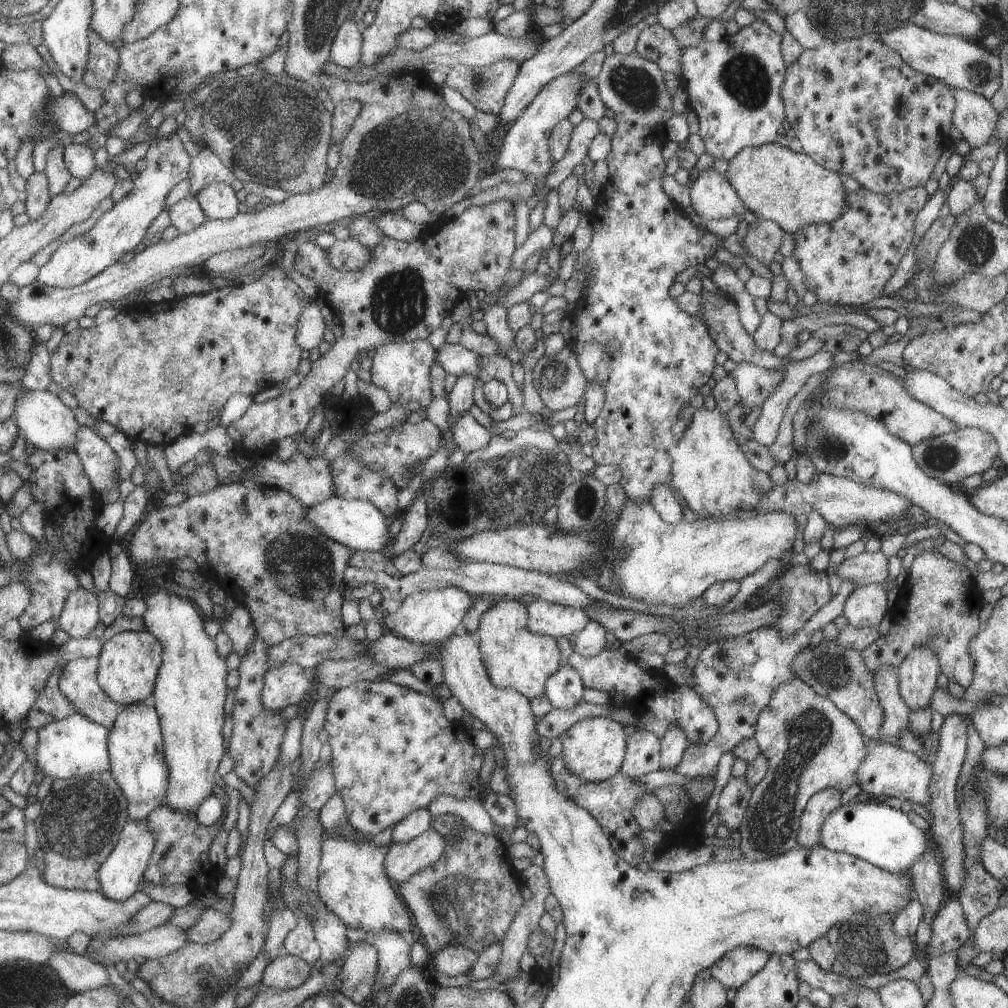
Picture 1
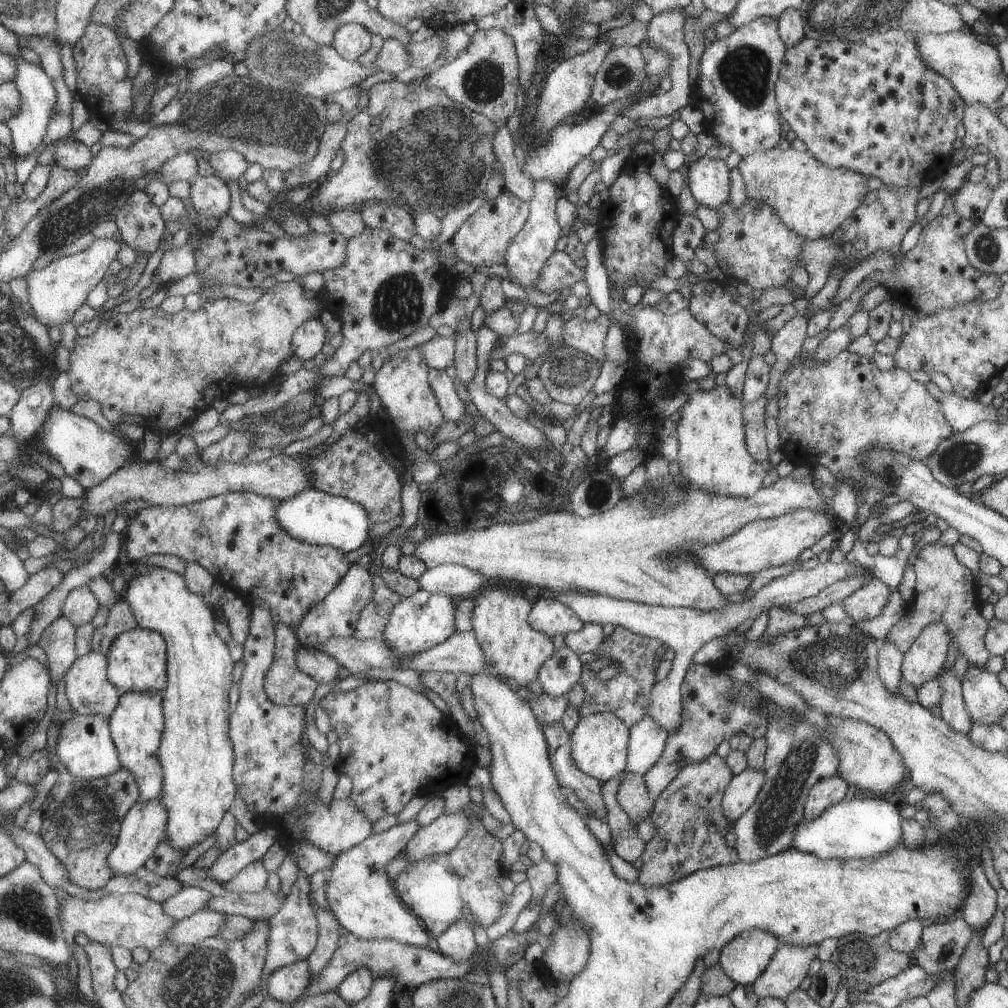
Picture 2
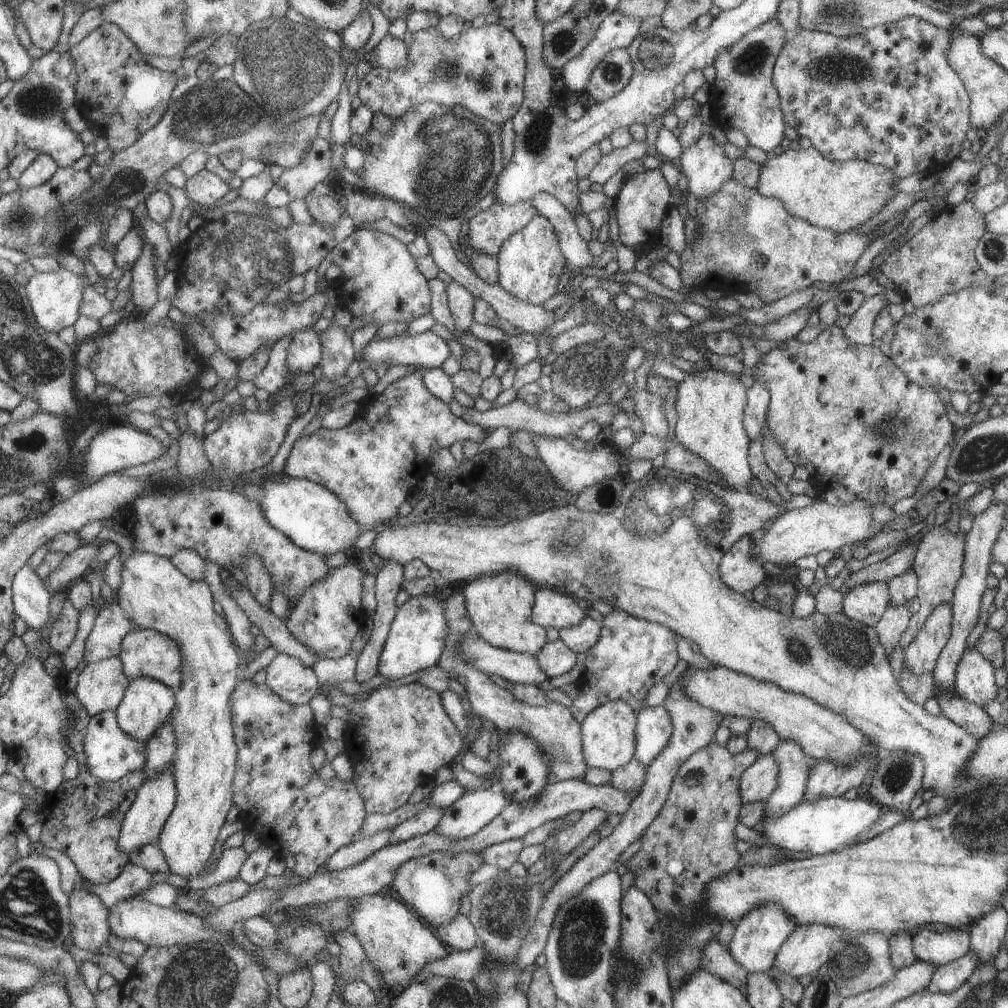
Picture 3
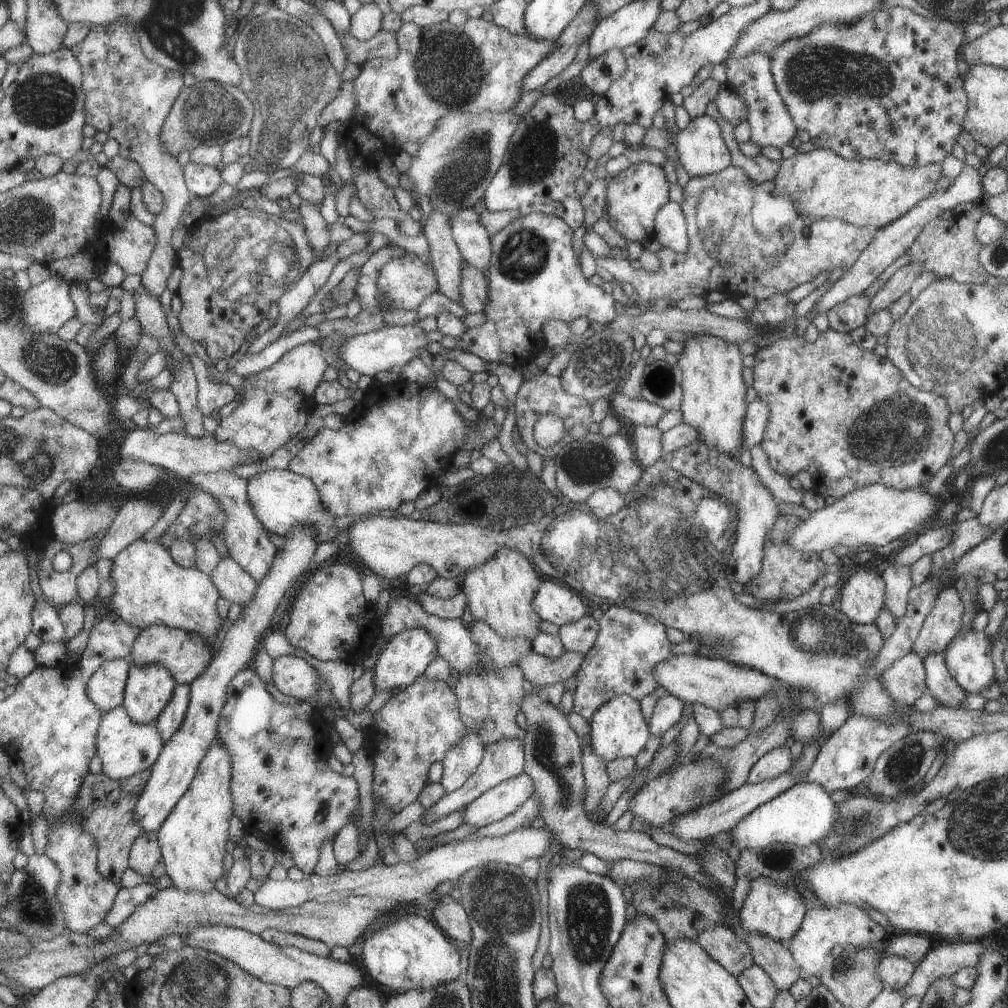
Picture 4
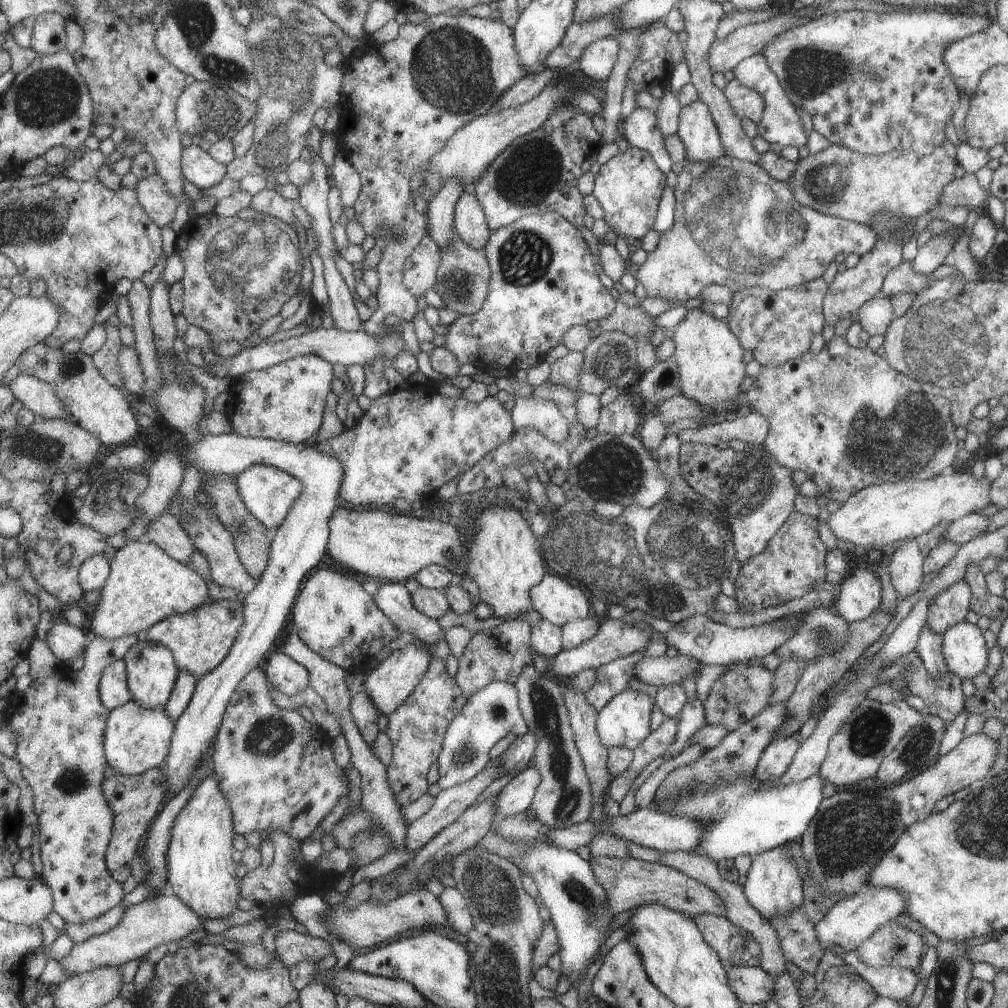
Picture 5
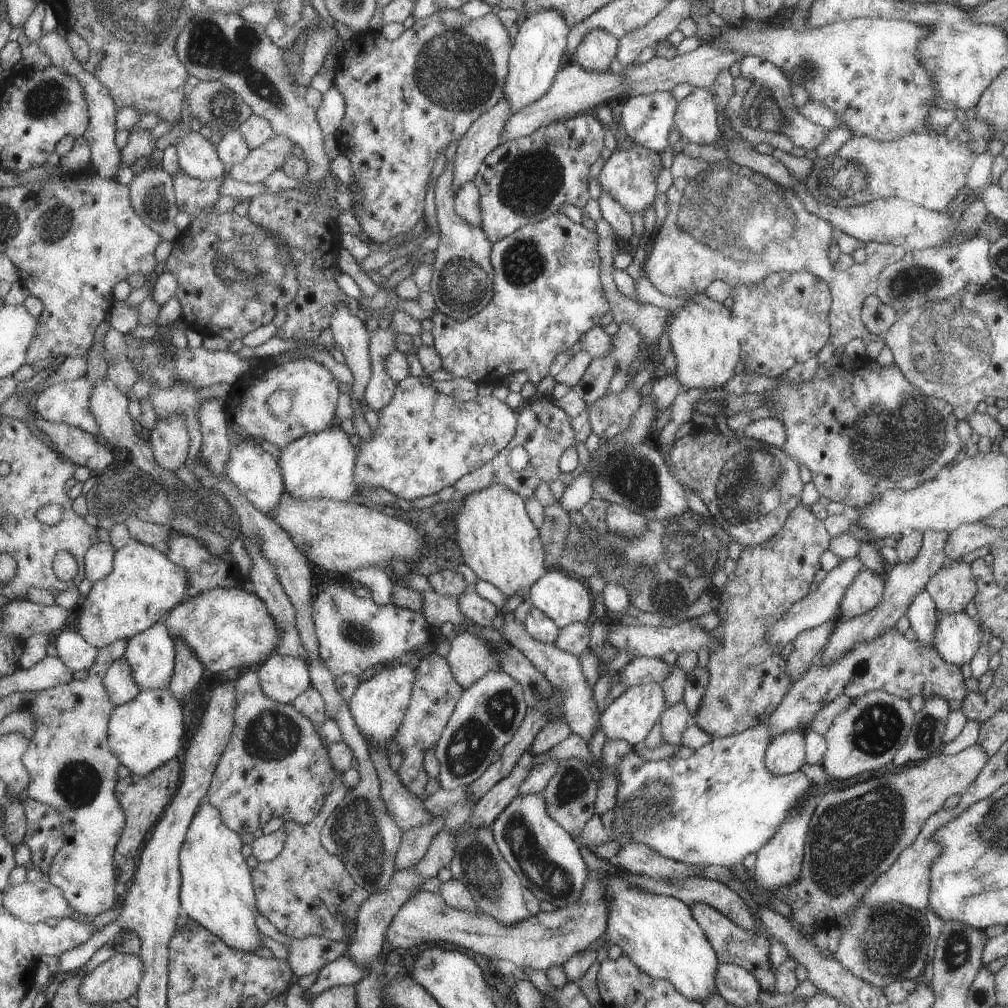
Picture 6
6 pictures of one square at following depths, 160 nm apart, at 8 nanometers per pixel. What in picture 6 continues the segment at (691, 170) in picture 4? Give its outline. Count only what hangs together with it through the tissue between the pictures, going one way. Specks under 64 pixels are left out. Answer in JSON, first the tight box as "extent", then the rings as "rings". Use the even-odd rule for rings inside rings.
{"extent":[674,87,720,145],"rings":[[[703,87],[694,89],[683,100],[680,100],[674,110],[674,126],[678,129],[683,140],[696,145],[706,145],[717,141],[717,134],[720,134],[715,120],[715,106],[713,106],[713,96]]]}

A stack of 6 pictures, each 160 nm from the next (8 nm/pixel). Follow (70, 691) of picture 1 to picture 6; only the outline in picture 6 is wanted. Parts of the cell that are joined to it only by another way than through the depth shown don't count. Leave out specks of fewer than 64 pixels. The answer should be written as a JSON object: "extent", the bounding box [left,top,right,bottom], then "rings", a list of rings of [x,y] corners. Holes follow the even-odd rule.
{"extent":[104,656,143,706],"rings":[[[126,656],[118,658],[107,671],[104,680],[106,689],[116,706],[124,705],[143,690],[134,677],[134,670]]]}

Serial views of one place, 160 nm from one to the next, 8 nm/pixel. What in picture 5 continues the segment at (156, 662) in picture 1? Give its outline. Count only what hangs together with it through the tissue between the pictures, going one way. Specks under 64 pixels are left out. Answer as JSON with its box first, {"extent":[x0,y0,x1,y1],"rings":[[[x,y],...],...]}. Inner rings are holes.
{"extent":[147,598,243,678],"rings":[[[235,598],[211,600],[207,604],[199,605],[197,609],[175,613],[159,621],[147,631],[147,639],[152,645],[165,645],[174,652],[177,670],[189,671],[200,678],[221,664],[230,652],[231,645],[242,628],[243,619],[242,603]]]}

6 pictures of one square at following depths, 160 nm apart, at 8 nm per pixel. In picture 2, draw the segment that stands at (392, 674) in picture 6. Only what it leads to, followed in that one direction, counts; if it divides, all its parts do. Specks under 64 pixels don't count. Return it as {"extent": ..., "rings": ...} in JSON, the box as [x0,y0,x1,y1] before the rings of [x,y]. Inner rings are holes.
{"extent":[381,590,456,656],"rings":[[[420,590],[403,598],[390,609],[381,638],[385,640],[385,644],[389,644],[389,650],[399,656],[423,653],[423,650],[430,650],[431,646],[439,645],[454,633],[456,613],[456,605],[450,595],[429,594],[429,592]]]}

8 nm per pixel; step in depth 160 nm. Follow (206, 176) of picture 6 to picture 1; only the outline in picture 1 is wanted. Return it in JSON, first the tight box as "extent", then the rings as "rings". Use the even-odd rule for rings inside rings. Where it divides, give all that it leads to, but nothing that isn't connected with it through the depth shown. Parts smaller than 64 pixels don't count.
{"extent":[195,182,237,220],"rings":[[[220,182],[206,184],[195,198],[207,219],[227,220],[237,213],[235,191],[229,185]]]}

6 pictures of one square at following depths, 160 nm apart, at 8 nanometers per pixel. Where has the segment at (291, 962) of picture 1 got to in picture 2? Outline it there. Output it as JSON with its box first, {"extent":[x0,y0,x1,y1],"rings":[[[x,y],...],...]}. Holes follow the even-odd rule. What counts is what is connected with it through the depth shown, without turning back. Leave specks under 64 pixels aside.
{"extent":[267,960,310,1007],"rings":[[[297,960],[292,964],[275,968],[267,976],[267,992],[271,998],[288,1007],[296,1002],[301,992],[307,988],[310,976],[306,960]]]}

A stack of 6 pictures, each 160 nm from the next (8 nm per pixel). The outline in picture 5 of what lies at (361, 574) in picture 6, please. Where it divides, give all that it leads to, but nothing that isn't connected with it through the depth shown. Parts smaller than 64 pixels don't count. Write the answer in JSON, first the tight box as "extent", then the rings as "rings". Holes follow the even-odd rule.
{"extent":[374,582,444,645],"rings":[[[378,582],[374,594],[375,604],[398,628],[400,633],[411,632],[421,644],[432,645],[444,636],[436,619],[429,618],[413,608],[409,593],[404,585],[392,582]]]}

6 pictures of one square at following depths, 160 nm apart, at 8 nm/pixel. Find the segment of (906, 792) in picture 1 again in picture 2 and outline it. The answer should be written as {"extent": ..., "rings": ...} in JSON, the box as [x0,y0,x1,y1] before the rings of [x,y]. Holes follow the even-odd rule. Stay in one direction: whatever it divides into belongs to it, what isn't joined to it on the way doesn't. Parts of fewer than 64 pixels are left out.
{"extent":[826,718,910,798],"rings":[[[849,718],[841,720],[839,724],[827,728],[826,738],[839,748],[840,765],[837,775],[845,779],[847,785],[866,789],[882,798],[887,792],[897,790],[910,774],[902,756],[891,745],[889,736],[865,722],[849,720]]]}

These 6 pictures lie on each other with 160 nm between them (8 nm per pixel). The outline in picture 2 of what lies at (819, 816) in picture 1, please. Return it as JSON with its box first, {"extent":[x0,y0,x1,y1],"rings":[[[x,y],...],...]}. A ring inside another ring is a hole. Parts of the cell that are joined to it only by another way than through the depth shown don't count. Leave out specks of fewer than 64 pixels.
{"extent":[802,775,847,822],"rings":[[[838,775],[819,781],[810,790],[809,797],[806,799],[802,820],[811,822],[811,820],[817,819],[819,814],[843,800],[847,788],[846,780]]]}

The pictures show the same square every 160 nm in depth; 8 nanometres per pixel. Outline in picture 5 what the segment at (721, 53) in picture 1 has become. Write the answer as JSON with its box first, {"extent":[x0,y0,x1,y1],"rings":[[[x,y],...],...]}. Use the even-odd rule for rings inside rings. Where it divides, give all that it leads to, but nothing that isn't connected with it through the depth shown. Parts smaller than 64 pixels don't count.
{"extent":[733,52,805,147],"rings":[[[761,52],[741,59],[733,68],[733,76],[743,86],[755,90],[761,95],[764,100],[764,111],[756,124],[756,134],[761,136],[763,140],[775,142],[783,147],[785,146],[803,146],[805,144],[805,134],[803,133],[803,125],[795,111],[794,103],[787,98],[785,91],[779,80],[766,63],[766,58],[763,58]]]}

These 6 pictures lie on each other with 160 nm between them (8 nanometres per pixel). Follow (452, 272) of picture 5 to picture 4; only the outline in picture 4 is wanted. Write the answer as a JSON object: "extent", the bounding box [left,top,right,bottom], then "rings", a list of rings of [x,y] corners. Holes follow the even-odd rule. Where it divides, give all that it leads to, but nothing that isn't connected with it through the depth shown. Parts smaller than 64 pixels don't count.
{"extent":[458,265,487,313],"rings":[[[473,265],[460,270],[458,304],[467,313],[481,312],[487,300],[487,282],[484,274]]]}

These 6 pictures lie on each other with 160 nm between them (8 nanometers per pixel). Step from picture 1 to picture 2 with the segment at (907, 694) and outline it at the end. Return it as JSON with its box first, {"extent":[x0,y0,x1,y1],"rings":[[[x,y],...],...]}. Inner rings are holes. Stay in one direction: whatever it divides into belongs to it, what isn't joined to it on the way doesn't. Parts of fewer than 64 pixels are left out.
{"extent":[902,622,950,689],"rings":[[[933,622],[922,630],[918,639],[902,656],[902,678],[914,689],[934,679],[945,662],[950,635],[943,622]]]}

